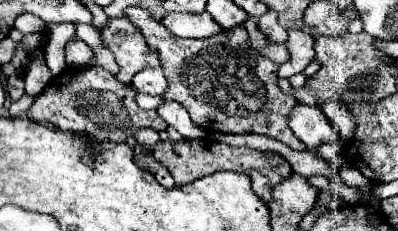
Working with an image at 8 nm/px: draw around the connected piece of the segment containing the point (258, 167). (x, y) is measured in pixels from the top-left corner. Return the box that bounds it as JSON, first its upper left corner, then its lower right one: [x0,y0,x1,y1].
[154,138,292,204]

